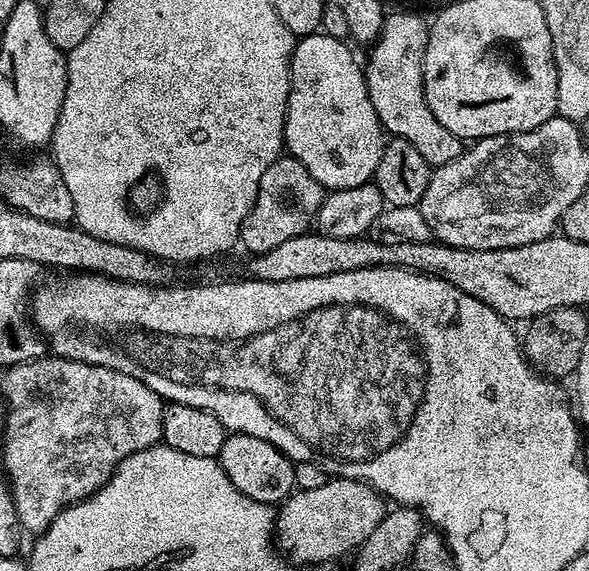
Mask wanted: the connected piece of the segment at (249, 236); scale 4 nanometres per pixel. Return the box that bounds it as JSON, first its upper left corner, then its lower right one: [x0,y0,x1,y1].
[239,155,325,255]

